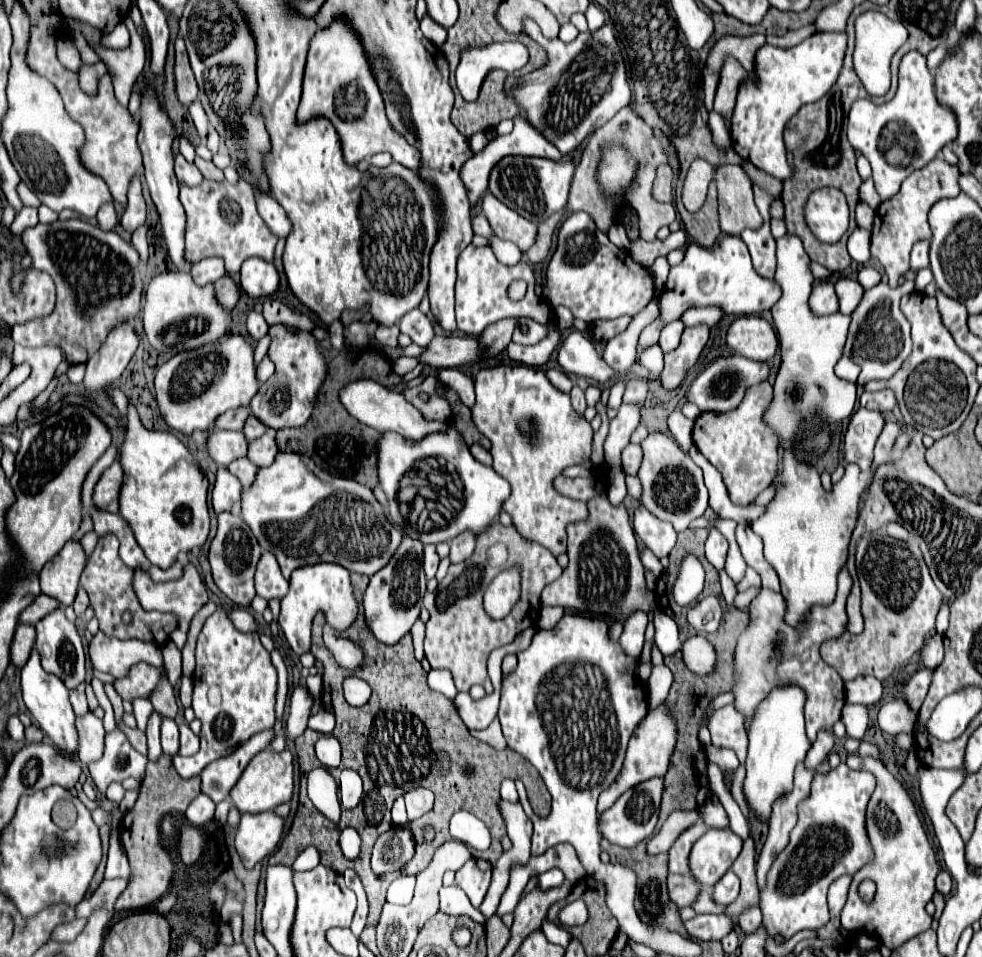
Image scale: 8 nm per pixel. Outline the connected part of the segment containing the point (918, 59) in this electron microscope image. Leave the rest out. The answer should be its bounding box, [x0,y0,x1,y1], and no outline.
[848,51,956,201]

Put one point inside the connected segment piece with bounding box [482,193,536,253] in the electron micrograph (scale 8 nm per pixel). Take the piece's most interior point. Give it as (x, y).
(507, 224)

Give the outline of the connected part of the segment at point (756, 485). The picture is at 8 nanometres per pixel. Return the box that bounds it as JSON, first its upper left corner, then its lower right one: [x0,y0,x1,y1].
[694,385,778,505]

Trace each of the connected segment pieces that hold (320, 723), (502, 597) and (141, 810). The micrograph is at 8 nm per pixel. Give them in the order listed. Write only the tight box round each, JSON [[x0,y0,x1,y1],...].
[[308,711,334,735],[484,569,520,619],[116,755,200,911]]

